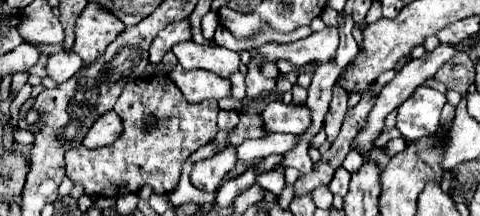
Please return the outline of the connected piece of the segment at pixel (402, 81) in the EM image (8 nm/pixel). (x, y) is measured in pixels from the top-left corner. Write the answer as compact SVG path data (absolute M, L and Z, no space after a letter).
M440 44L438 48L434 48L432 52L428 52L424 58L410 60L402 70L398 70L396 78L394 78L392 82L388 82L388 84L382 88L382 92L380 92L380 96L378 96L378 102L376 102L376 106L370 110L368 120L366 120L366 126L364 126L364 128L360 130L360 134L354 138L352 148L358 148L362 154L370 152L370 150L372 150L372 142L374 142L374 140L380 136L380 132L382 132L384 118L386 118L392 110L396 110L396 108L398 108L406 98L410 98L416 86L422 86L426 80L430 80L430 78L432 78L432 76L442 68L442 64L448 62L448 60L452 60L456 54L460 54L460 50L458 50L456 44Z

